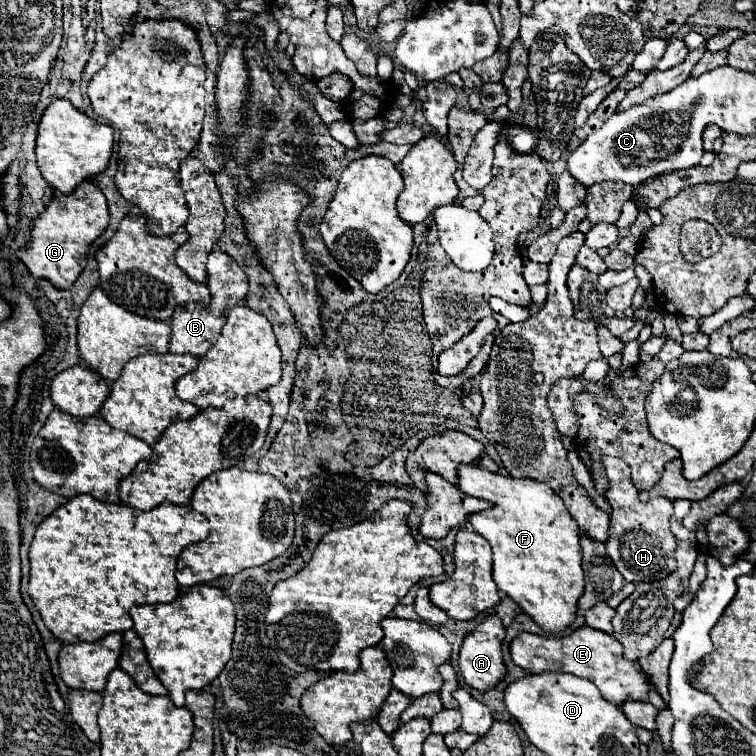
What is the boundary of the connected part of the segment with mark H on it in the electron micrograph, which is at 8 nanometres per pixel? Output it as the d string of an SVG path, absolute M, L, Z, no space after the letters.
M603 457L603 469L605 477L609 479L607 485L607 501L611 503L611 527L609 527L609 537L607 537L607 553L613 559L615 567L623 575L625 581L629 583L639 583L639 581L653 581L653 579L663 579L675 569L675 537L669 529L669 517L673 513L673 503L663 497L655 497L647 503L641 503L637 497L637 487L631 481L631 473L627 469L627 463L619 457Z

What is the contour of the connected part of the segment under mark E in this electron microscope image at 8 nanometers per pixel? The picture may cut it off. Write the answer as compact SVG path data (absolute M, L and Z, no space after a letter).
M587 625L575 629L567 637L541 637L541 635L521 633L511 643L511 657L515 665L523 667L529 673L545 673L545 671L571 673L589 679L597 685L601 695L615 705L623 705L625 701L649 701L651 681L643 677L639 665L635 667L633 661L623 657L623 647L613 635L595 631Z

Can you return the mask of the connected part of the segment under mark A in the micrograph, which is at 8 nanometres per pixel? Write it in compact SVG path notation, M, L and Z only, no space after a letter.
M495 615L487 617L481 625L475 627L473 633L465 637L461 645L461 655L459 655L459 669L469 687L477 691L489 691L507 675L507 667L503 663L503 653L501 653L503 639L505 639L505 627L501 619Z

